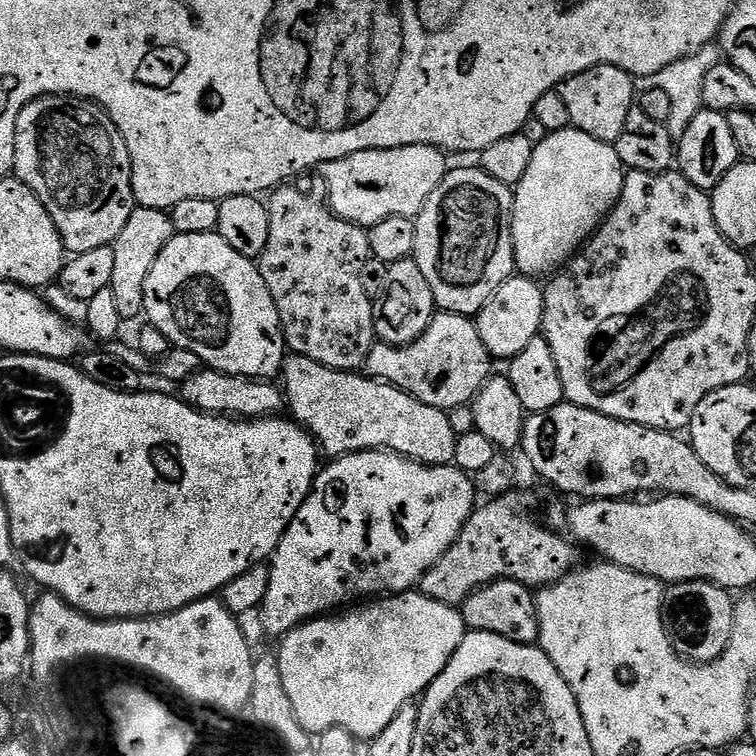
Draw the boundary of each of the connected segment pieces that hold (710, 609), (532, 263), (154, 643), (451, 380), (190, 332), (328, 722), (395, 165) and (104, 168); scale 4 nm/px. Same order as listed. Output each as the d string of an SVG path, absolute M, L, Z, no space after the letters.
M691 580L669 584L664 589L662 618L664 628L678 655L694 664L709 664L718 659L730 642L734 630L736 606L734 596L727 588L720 588L705 580Z
M571 126L549 132L545 140L533 147L530 166L526 166L526 174L514 188L512 245L516 272L522 276L548 278L565 267L618 202L625 175L624 163L618 158L613 145L598 138L590 138L590 134Z
M47 590L31 601L30 607L30 672L39 673L39 677L48 677L57 665L76 659L78 656L103 655L128 660L129 663L144 665L168 677L177 687L183 688L196 699L221 707L235 708L247 700L248 689L254 680L254 648L247 644L239 629L237 617L224 605L223 599L209 598L187 604L176 612L167 612L165 616L146 616L142 620L133 620L131 624L105 624L94 616L88 616L72 608L62 597Z
M440 310L432 317L430 326L426 326L424 333L414 342L399 346L376 343L368 355L366 372L371 379L393 384L395 388L401 388L406 394L418 398L418 402L426 402L426 406L451 410L471 405L489 376L493 375L492 364L494 365L494 357L488 353L478 334L475 319L459 316L457 312Z
M217 231L207 232L206 234L173 235L170 243L162 250L162 254L158 254L158 258L154 262L154 270L150 270L150 278L146 278L143 315L146 317L147 323L152 324L158 330L162 330L162 334L166 334L169 345L185 348L191 350L194 354L198 354L201 365L219 372L225 372L231 376L246 376L250 380L271 381L281 375L286 345L284 343L284 331L278 318L278 310L274 306L274 298L270 298L270 290L266 290L266 282L262 278L257 261L238 254L238 250L234 250L234 246L230 246L230 242L226 242L226 238L222 238Z
M418 590L376 598L339 614L307 620L286 633L278 649L282 685L298 722L308 733L341 728L357 741L371 742L394 722L394 714L398 714L402 706L423 697L438 674L446 670L465 635L464 614L459 607L434 602L434 598L426 598Z
M398 146L386 150L366 150L358 154L350 154L341 160L330 162L326 166L328 172L324 176L324 184L328 187L326 203L336 216L358 224L367 230L372 228L382 218L398 218L399 216L417 217L426 206L430 194L438 190L444 180L444 175L450 171L449 157L434 146Z
M40 96L34 102L25 106L16 123L16 167L14 176L15 179L20 180L26 186L30 186L30 190L36 195L38 202L42 202L42 206L46 206L54 226L62 238L65 253L71 254L73 257L86 254L88 251L96 250L99 247L115 244L118 234L122 234L122 226L126 226L130 214L138 207L132 189L132 163L130 162L130 154L126 150L126 142L122 138L122 134L118 134L114 122L108 117L107 112L97 104L93 104L91 100L78 100L74 96Z

